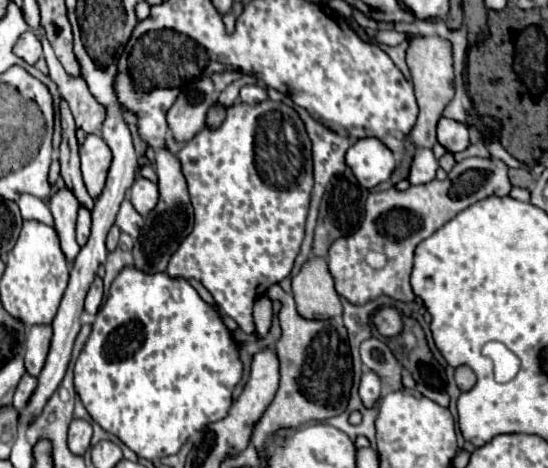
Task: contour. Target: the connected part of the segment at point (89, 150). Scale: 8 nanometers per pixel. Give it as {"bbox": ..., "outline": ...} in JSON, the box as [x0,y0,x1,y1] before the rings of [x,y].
{"bbox":[81,135,111,199],"outline":[[[87,135],[81,145],[81,173],[87,193],[97,199],[105,187],[107,171],[111,165],[111,153],[99,135]]]}

